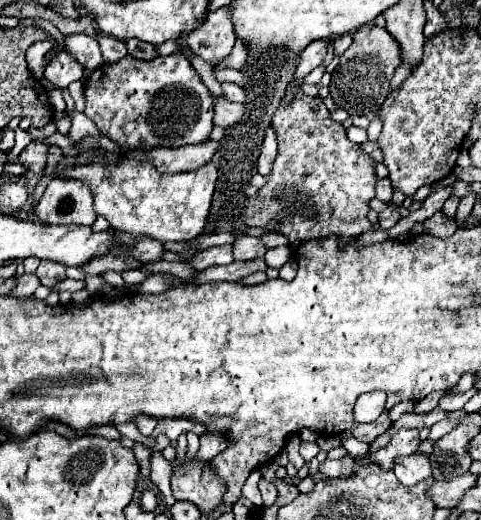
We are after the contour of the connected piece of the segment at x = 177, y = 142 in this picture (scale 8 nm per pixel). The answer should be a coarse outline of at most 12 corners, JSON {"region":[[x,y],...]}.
{"region":[[126,54],[84,114],[124,154],[200,144],[212,94],[184,54]]}

